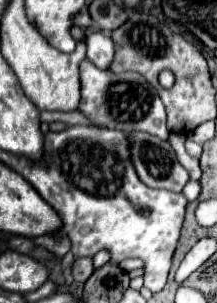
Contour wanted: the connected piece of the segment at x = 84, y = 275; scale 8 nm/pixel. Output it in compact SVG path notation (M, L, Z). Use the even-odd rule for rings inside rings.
M75 258L71 266L71 276L75 282L87 282L93 274L93 258Z

